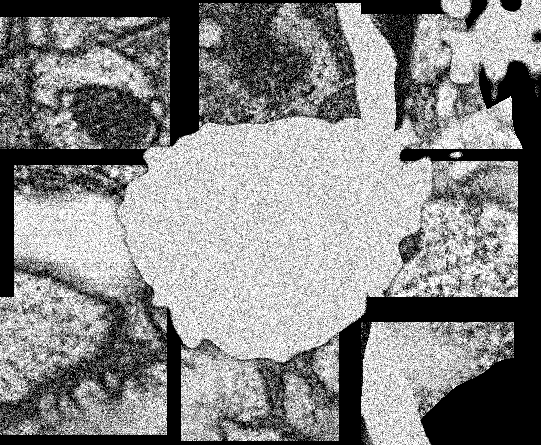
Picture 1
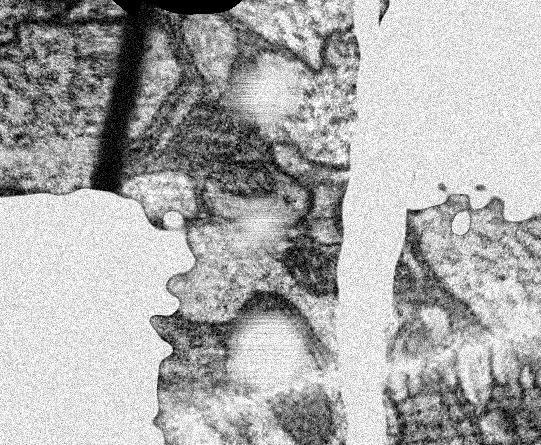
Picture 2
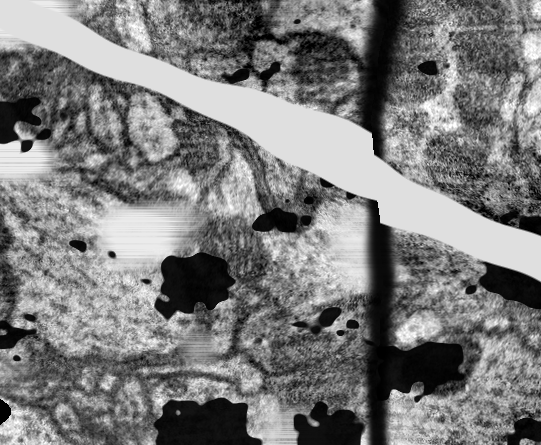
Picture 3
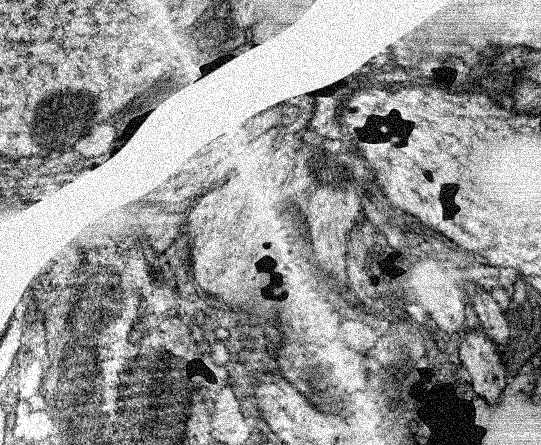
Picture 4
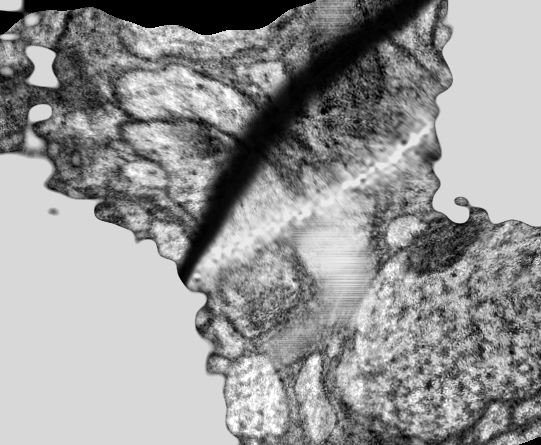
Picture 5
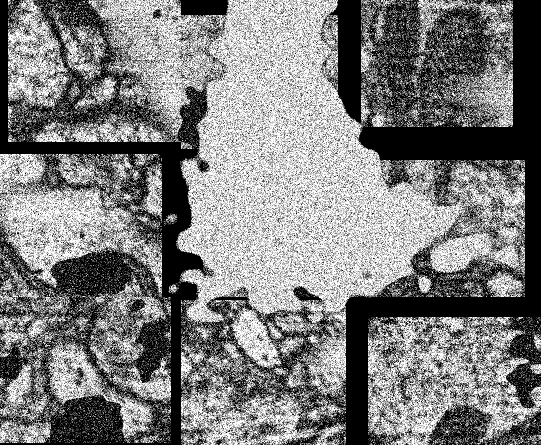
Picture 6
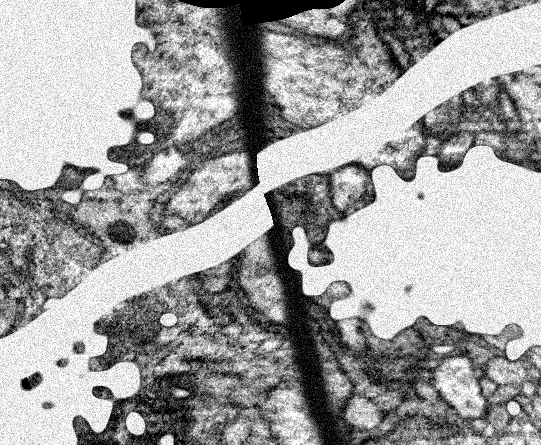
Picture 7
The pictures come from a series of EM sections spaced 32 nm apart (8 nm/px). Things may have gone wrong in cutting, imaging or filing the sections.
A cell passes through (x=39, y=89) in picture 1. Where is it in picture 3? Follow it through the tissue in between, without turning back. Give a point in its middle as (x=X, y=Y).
(x=350, y=17)

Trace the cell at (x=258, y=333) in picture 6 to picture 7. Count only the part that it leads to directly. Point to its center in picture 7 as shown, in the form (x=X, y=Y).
(x=454, y=378)

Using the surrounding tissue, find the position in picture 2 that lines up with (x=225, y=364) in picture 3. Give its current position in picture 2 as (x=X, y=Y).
(x=315, y=178)

